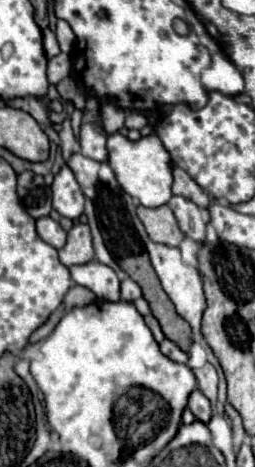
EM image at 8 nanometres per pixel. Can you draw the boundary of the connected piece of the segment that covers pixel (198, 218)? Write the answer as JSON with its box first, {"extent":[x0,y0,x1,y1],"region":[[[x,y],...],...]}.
{"extent":[169,196,207,242],"region":[[[171,196],[169,208],[173,210],[185,236],[193,238],[195,242],[205,240],[205,220],[207,218],[205,218],[205,212],[195,202],[191,202],[185,196]]]}

